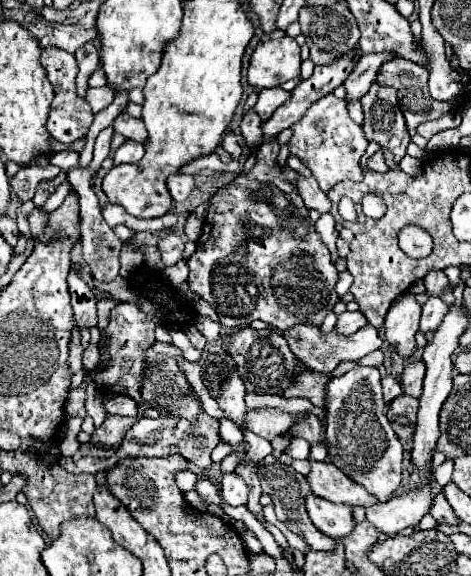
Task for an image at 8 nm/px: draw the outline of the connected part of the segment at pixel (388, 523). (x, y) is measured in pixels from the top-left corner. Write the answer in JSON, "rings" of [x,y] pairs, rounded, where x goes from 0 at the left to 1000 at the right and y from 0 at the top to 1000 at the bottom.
{"rings":[[[909,835],[883,852],[858,856],[849,863],[828,866],[828,873],[794,873],[777,884],[777,901],[803,915],[815,929],[845,929],[862,915],[883,915],[892,901],[909,891],[917,873],[917,856],[909,849]]]}

